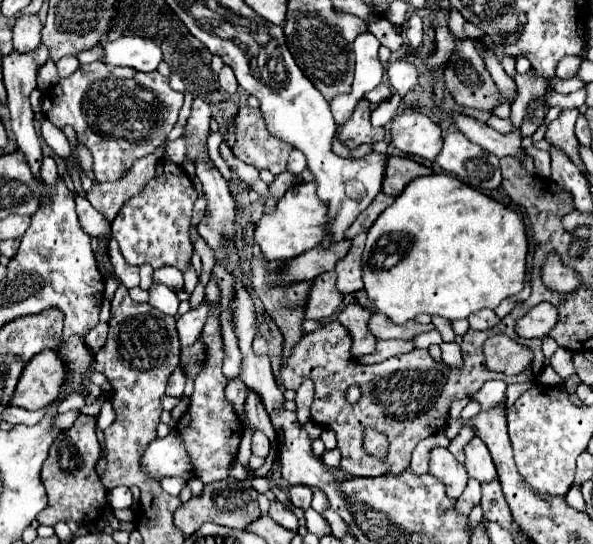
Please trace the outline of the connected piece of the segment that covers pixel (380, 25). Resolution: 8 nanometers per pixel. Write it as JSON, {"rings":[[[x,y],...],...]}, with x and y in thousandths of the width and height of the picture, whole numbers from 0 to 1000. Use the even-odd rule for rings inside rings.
{"rings":[[[639,33],[639,37],[632,37],[629,44],[622,40],[622,55],[626,55],[626,59],[636,66],[636,74],[639,74],[646,85],[653,85],[659,96],[676,92],[680,70],[666,59],[663,44],[659,44],[653,33]]]}

